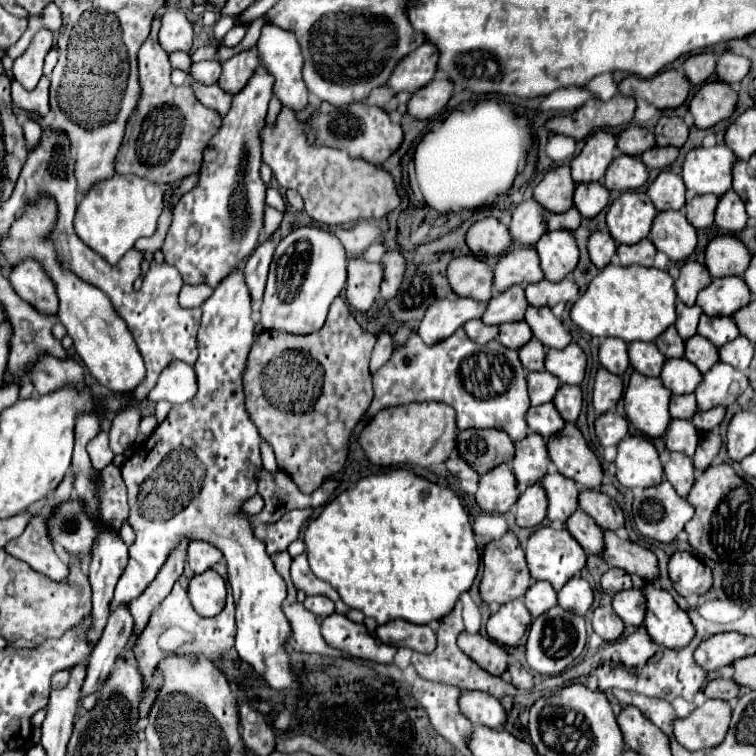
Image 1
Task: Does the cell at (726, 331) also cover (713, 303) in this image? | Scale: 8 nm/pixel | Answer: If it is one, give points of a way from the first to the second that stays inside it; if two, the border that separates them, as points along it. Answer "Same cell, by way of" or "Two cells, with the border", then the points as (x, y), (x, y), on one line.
Two cells, with the border (703, 313), (711, 317), (719, 315), (733, 316)

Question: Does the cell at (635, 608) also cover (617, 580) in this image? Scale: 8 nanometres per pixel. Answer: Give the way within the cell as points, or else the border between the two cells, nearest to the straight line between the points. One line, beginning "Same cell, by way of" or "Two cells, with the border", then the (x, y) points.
Two cells, with the border (609, 598), (614, 597), (618, 592), (629, 590), (630, 588), (633, 588), (637, 585)

